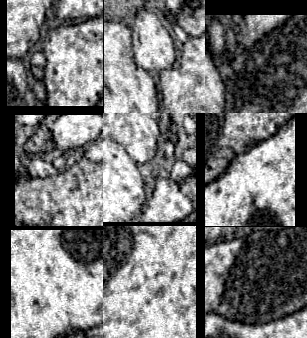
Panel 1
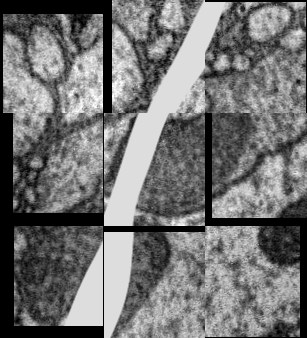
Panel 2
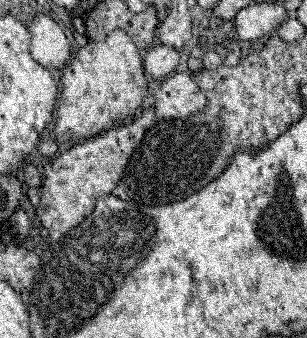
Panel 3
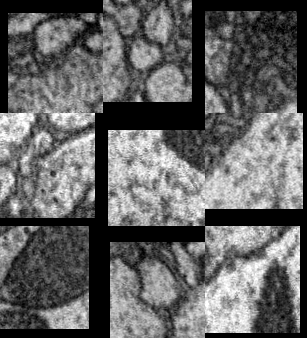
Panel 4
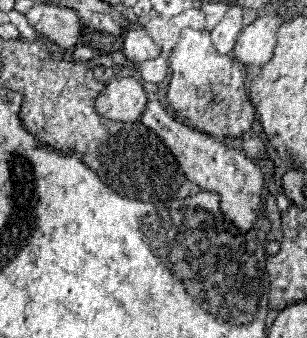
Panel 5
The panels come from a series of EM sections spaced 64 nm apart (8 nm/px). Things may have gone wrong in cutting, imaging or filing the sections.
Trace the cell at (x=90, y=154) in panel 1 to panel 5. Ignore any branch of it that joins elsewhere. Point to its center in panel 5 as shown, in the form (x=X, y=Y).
(x=6, y=31)

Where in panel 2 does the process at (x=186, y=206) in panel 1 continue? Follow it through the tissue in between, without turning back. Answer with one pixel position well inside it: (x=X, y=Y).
(x=196, y=101)

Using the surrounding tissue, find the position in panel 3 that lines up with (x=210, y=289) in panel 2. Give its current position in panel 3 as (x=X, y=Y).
(x=206, y=285)

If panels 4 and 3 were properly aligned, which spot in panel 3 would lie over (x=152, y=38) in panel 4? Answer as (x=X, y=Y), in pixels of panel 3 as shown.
(x=165, y=50)

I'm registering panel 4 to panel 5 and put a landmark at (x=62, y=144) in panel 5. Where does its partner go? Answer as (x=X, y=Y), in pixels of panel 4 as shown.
(x=236, y=251)

